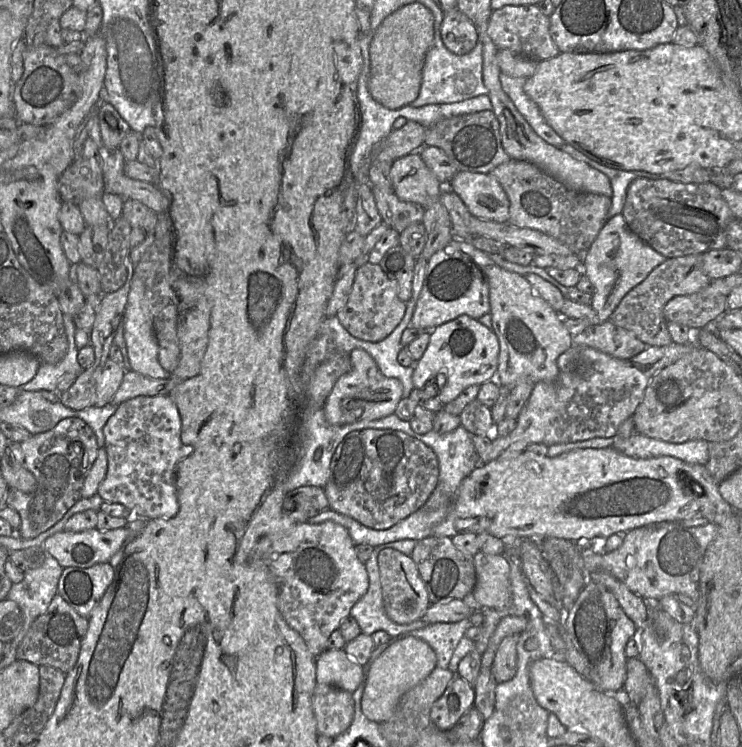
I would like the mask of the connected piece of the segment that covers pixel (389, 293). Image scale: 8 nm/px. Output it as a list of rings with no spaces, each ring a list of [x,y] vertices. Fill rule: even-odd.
[[[367,262],[357,268],[348,300],[336,316],[342,326],[354,337],[379,342],[398,326],[405,310],[406,303],[398,297],[397,281],[387,276],[379,264]]]

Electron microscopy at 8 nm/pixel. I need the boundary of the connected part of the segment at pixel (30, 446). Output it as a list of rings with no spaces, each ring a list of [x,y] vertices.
[[[69,417],[47,432],[31,435],[22,442],[10,442],[9,447],[16,461],[32,473],[36,484],[31,493],[9,488],[3,504],[20,516],[20,527],[15,534],[33,539],[60,521],[81,499],[85,477],[97,458],[97,439],[87,423]]]

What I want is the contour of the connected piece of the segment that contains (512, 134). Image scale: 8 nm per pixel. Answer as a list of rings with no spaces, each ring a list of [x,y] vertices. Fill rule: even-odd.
[[[488,23],[480,24],[477,27],[479,40],[483,42],[483,83],[488,90],[492,110],[499,122],[501,143],[505,152],[511,159],[523,160],[536,165],[571,190],[611,197],[613,191],[610,181],[602,172],[573,158],[559,147],[553,146],[539,137],[503,91],[500,81],[501,71],[496,58],[498,48],[488,36],[487,28]]]

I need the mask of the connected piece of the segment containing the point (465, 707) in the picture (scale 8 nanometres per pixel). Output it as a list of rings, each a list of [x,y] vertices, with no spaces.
[[[455,675],[444,693],[434,702],[430,718],[438,729],[449,730],[474,706],[474,700],[473,685]]]

